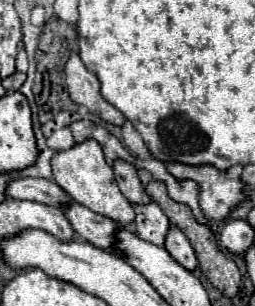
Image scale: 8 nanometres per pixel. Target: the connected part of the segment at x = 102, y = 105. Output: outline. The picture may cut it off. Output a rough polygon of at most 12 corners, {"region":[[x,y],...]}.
{"region":[[76,51],[64,67],[74,103],[112,125],[124,115],[100,95]]}

